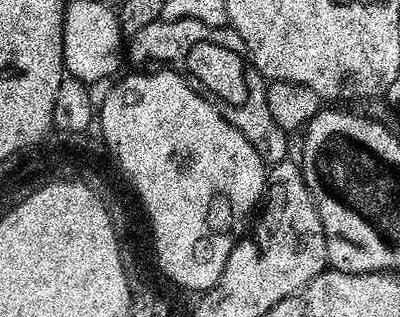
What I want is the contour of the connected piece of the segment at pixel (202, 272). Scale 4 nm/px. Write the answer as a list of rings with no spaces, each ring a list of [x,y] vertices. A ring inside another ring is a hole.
[[[155,70],[153,72],[130,72],[127,78],[118,78],[115,81],[112,92],[97,111],[96,119],[101,126],[101,141],[106,141],[106,146],[112,158],[126,165],[129,174],[134,174],[134,182],[139,190],[142,190],[142,198],[146,204],[150,205],[152,216],[152,226],[158,228],[158,255],[164,260],[167,269],[173,272],[178,278],[178,288],[185,290],[198,290],[205,292],[211,290],[220,280],[224,268],[231,261],[230,253],[234,250],[234,245],[238,242],[238,237],[242,234],[242,229],[246,226],[246,221],[250,218],[250,213],[254,209],[259,209],[266,192],[266,175],[268,173],[267,163],[248,144],[248,140],[230,121],[225,118],[205,96],[195,90],[189,82],[180,74],[175,74],[173,70]]]

